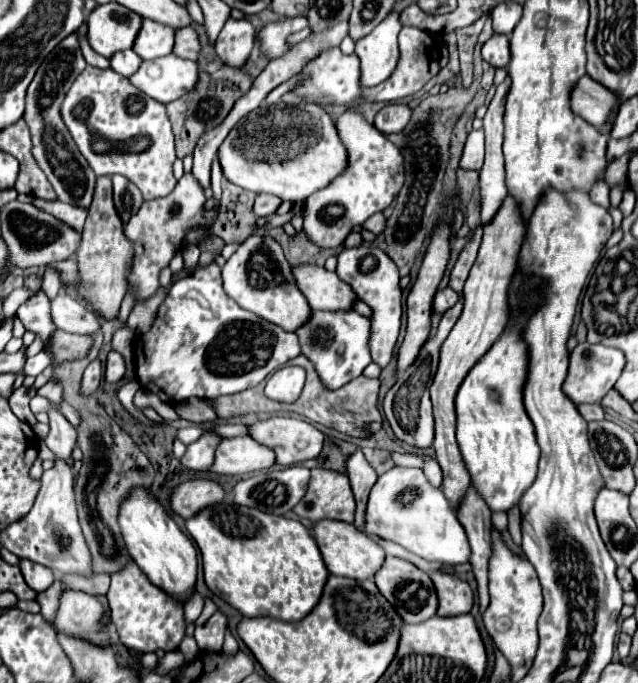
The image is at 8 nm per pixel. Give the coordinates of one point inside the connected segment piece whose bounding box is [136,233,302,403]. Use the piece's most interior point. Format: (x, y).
(201, 344)

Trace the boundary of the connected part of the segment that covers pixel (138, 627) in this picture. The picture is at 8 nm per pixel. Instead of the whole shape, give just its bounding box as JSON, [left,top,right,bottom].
[108,559,186,651]

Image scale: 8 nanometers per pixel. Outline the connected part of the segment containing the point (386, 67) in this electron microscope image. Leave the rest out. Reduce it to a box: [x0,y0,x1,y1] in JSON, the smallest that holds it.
[356,13,402,85]

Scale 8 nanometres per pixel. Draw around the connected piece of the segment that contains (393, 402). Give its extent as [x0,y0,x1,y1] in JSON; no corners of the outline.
[384,295,462,447]

